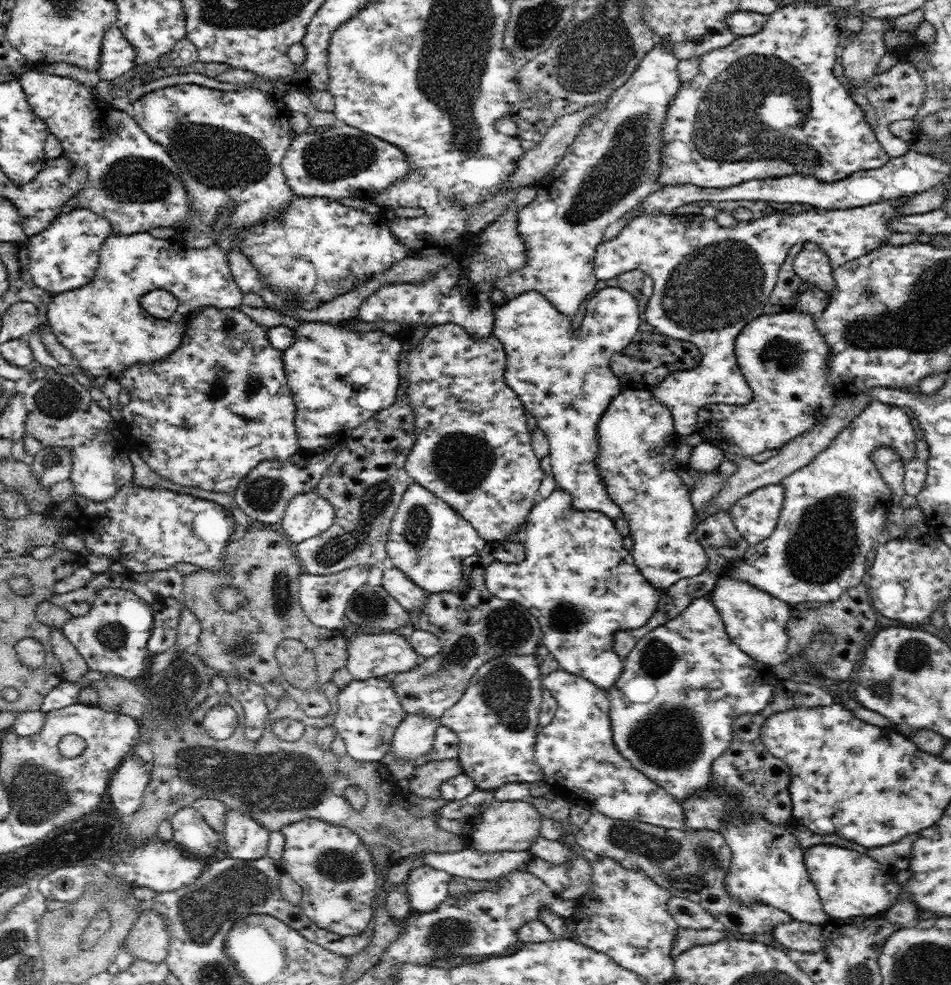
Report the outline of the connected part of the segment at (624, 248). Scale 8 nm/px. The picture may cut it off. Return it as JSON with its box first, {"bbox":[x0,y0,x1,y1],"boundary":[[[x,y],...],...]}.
{"bbox":[594,195,912,435],"boundary":[[[912,195],[909,197],[896,197],[888,200],[876,201],[875,203],[866,205],[866,206],[855,206],[852,208],[845,209],[821,209],[814,207],[814,210],[810,209],[808,211],[802,211],[798,214],[790,214],[785,211],[774,212],[774,214],[764,214],[761,218],[750,221],[738,222],[736,226],[732,228],[725,228],[724,226],[718,225],[716,220],[706,219],[702,216],[676,216],[675,212],[670,213],[669,215],[656,214],[656,213],[642,213],[637,217],[634,217],[628,224],[622,228],[618,235],[610,242],[602,242],[600,246],[596,248],[596,254],[594,257],[594,270],[597,280],[610,280],[619,274],[626,273],[631,270],[640,269],[644,271],[650,278],[653,280],[653,293],[649,298],[649,301],[646,303],[646,312],[645,317],[652,327],[656,328],[662,334],[668,334],[668,336],[674,339],[686,340],[696,345],[700,352],[702,353],[701,362],[696,368],[692,370],[682,370],[678,373],[668,374],[665,380],[654,388],[651,388],[652,395],[656,399],[660,399],[660,402],[664,403],[670,413],[672,413],[672,418],[674,419],[674,428],[679,435],[688,435],[696,432],[696,416],[698,416],[698,410],[702,406],[708,404],[730,404],[730,405],[747,405],[750,400],[752,400],[752,389],[746,383],[745,376],[738,366],[738,361],[736,360],[735,353],[735,342],[738,334],[742,332],[742,329],[750,322],[756,320],[758,316],[762,316],[763,308],[766,306],[766,302],[770,298],[772,291],[776,288],[776,283],[779,278],[779,268],[782,266],[782,263],[787,259],[787,256],[790,252],[790,248],[795,246],[798,243],[808,243],[812,242],[818,244],[822,251],[825,253],[827,258],[830,259],[830,264],[832,268],[839,267],[841,264],[844,264],[846,261],[854,260],[854,258],[860,258],[860,256],[871,254],[874,250],[880,249],[883,245],[887,245],[889,242],[890,234],[893,234],[892,229],[890,229],[890,220],[892,218],[900,217],[900,208],[912,198]]]}

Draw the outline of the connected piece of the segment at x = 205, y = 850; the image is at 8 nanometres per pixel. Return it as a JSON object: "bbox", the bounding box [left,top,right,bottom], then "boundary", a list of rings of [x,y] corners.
{"bbox":[169,806,219,861],"boundary":[[[193,806],[180,808],[169,818],[173,830],[173,843],[190,857],[206,861],[206,856],[218,852],[219,835]]]}

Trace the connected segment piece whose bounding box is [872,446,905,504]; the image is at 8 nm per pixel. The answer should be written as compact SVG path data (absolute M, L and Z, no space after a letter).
M880 446L872 452L872 461L878 467L882 479L892 489L892 502L900 503L904 498L904 464L897 456L895 450L887 446Z

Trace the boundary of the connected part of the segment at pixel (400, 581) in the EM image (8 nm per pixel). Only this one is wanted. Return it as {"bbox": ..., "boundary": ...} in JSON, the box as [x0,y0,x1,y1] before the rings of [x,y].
{"bbox":[382,567,428,613],"boundary":[[[396,567],[383,570],[382,585],[408,613],[424,608],[428,593]]]}

